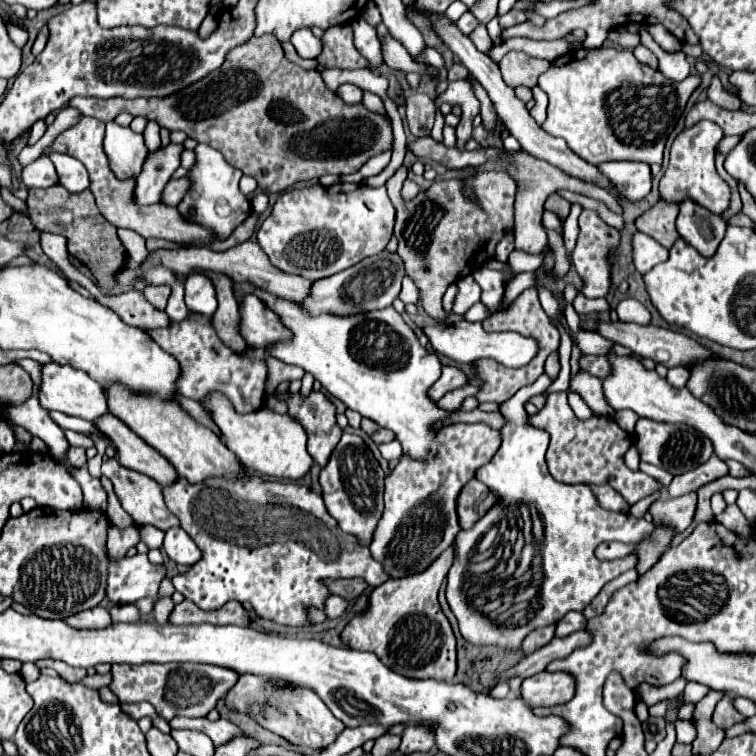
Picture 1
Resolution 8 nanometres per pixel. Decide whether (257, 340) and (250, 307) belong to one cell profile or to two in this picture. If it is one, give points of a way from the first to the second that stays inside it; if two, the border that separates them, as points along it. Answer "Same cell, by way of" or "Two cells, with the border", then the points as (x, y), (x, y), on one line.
Same cell, by way of (259, 334)

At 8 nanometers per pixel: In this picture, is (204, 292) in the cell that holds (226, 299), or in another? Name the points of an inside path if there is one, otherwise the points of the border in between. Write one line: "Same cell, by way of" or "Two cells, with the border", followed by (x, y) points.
Two cells, with the border (190, 276), (202, 274), (211, 279), (218, 300), (218, 308), (211, 317)

